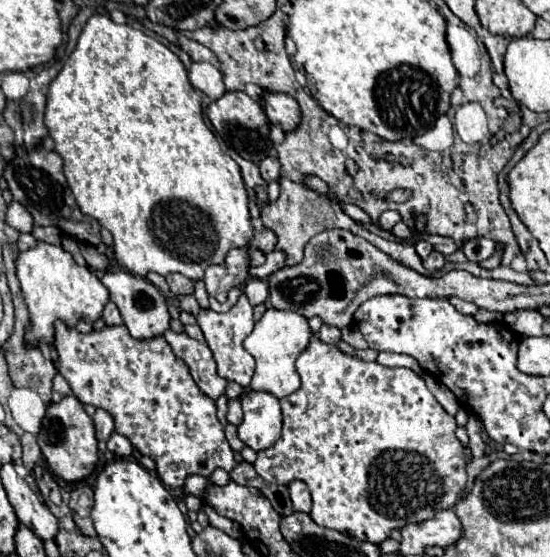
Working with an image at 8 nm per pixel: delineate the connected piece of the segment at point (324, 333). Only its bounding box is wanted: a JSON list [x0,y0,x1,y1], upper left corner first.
[319,325,341,345]

